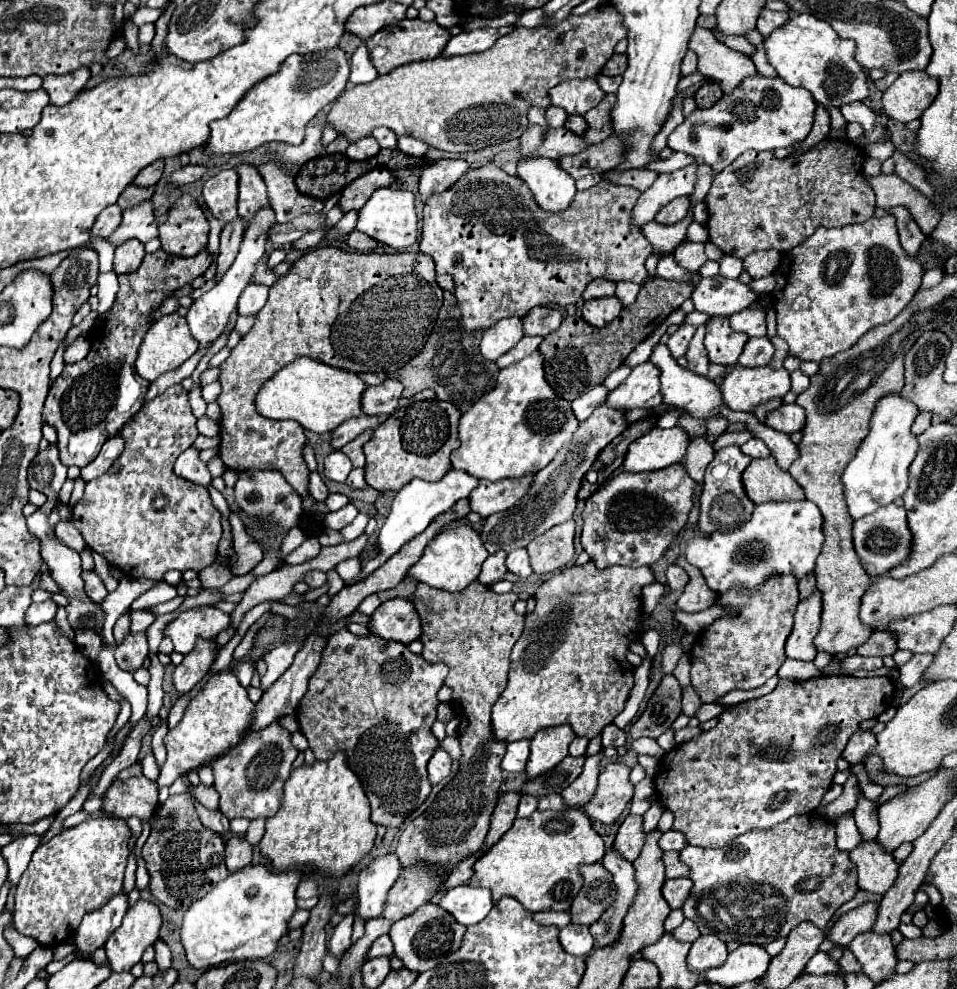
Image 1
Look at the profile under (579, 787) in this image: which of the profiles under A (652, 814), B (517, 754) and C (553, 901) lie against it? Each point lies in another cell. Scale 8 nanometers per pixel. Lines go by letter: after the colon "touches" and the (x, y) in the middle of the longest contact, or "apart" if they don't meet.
A: apart
B: apart
C: touches (574, 808)

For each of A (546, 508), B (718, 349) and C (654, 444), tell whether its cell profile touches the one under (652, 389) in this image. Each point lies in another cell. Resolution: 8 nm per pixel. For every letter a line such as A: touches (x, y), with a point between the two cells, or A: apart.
A: touches (613, 408)
B: apart
C: apart

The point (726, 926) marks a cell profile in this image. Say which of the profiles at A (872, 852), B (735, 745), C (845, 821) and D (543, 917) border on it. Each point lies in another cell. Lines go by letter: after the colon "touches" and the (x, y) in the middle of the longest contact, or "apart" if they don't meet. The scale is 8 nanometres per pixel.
A: touches (856, 869)
B: touches (752, 830)
C: touches (835, 839)
D: apart

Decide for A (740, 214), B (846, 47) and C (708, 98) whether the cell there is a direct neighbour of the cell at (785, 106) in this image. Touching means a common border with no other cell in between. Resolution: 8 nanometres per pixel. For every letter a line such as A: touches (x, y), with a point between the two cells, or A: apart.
A: touches (741, 155)
B: touches (799, 87)
C: touches (710, 106)

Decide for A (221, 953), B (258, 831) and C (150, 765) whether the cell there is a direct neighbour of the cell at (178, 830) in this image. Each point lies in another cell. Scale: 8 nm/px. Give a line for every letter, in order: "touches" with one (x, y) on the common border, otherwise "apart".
A: touches (208, 891)
B: apart
C: apart

